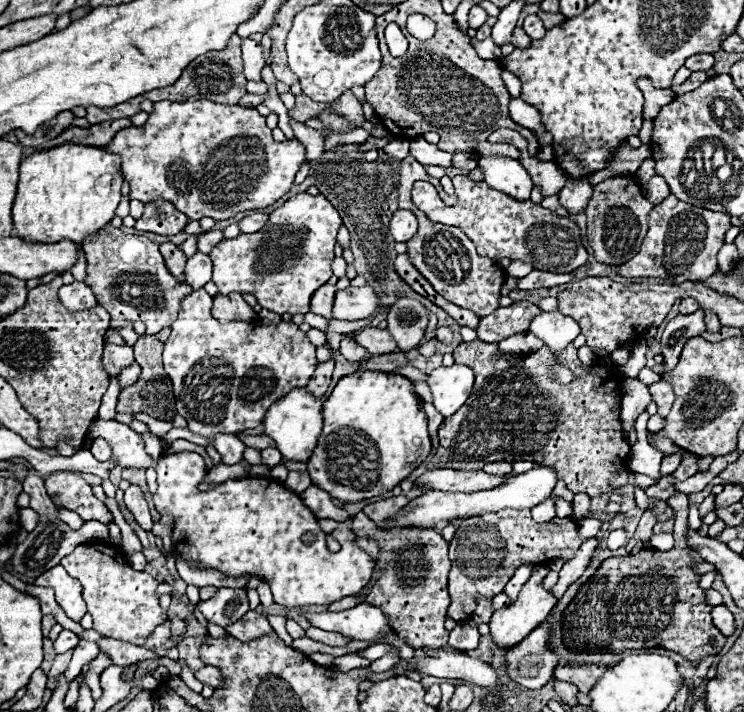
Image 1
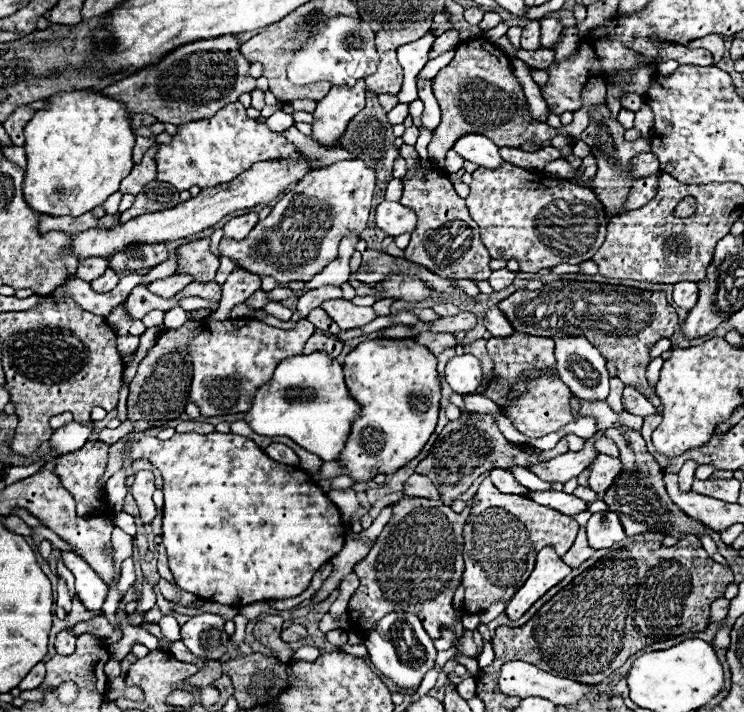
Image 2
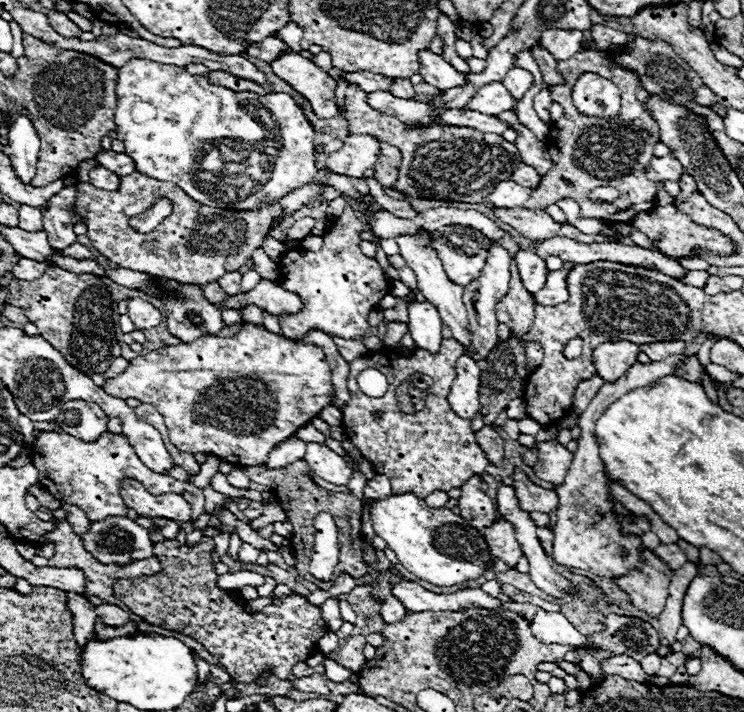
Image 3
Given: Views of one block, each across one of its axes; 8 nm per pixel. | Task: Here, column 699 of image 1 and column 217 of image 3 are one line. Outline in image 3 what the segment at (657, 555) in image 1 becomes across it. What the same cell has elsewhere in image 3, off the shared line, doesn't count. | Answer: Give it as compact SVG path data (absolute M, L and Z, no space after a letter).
M172 540L172 550L172 560L162 562L162 572L154 576L114 580L114 598L124 602L130 612L148 624L192 636L236 682L250 684L268 668L274 668L278 678L290 678L292 666L304 662L310 652L318 648L318 640L328 632L320 608L296 594L276 596L272 604L252 614L246 608L246 600L236 590L218 588L218 574L214 572L212 562L212 542L198 542L190 548Z

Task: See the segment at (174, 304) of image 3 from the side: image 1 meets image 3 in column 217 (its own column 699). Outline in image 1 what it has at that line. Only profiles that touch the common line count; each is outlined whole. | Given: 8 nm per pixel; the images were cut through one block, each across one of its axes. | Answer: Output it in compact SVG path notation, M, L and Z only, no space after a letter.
M696 310L688 316L676 316L668 322L662 338L660 338L660 352L664 356L664 372L676 366L676 360L688 340L688 336L696 336L706 332L704 310Z

